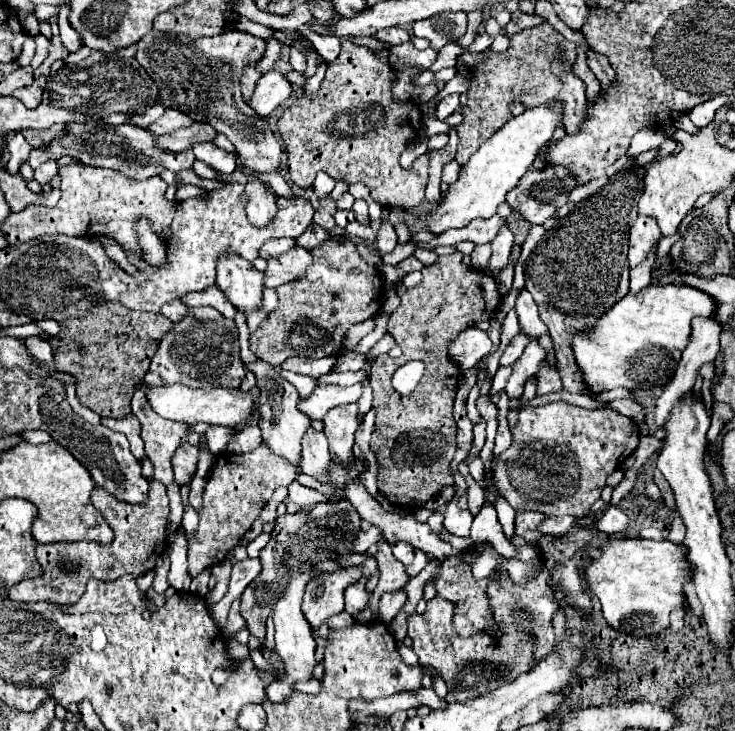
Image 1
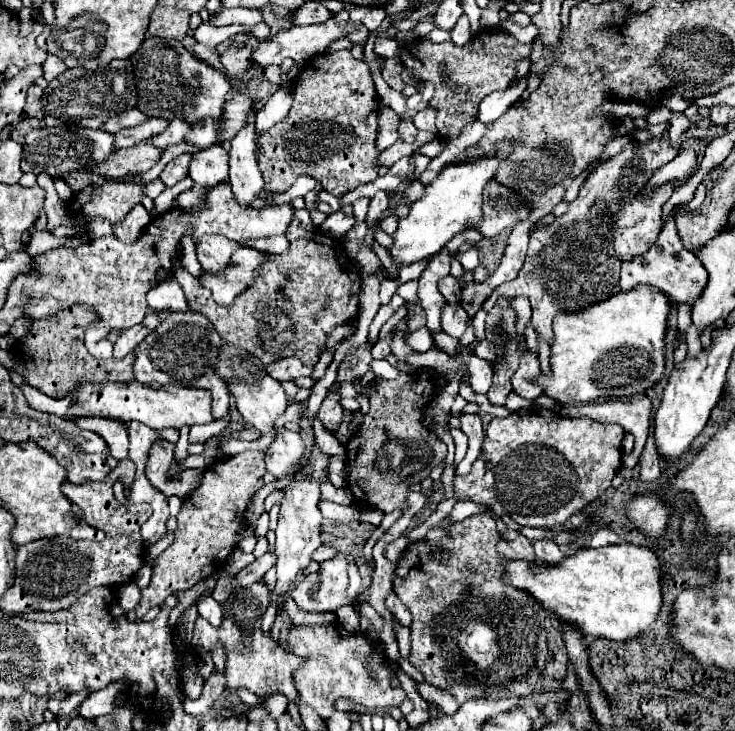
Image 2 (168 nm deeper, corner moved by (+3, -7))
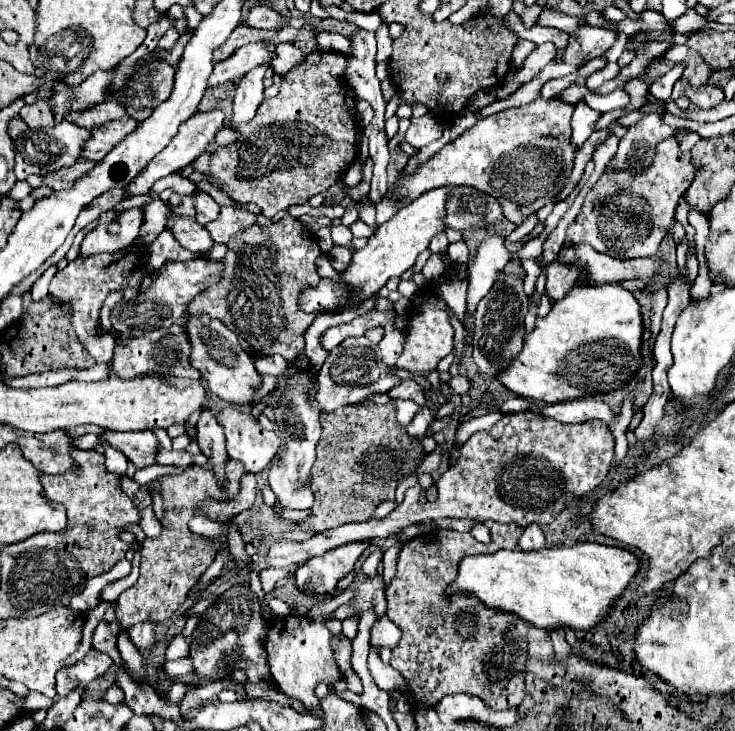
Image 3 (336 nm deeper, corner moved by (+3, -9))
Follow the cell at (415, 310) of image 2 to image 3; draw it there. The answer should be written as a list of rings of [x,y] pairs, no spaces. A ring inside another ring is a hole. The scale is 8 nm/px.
[[[363,401],[359,415],[347,422],[348,408],[339,408],[333,413],[321,413],[323,433],[317,443],[317,461],[311,471],[311,489],[315,503],[313,515],[303,521],[303,529],[327,531],[345,523],[367,521],[375,507],[383,501],[395,499],[397,483],[415,473],[423,459],[423,445],[419,439],[411,439],[405,427],[395,417],[393,401],[377,405]]]

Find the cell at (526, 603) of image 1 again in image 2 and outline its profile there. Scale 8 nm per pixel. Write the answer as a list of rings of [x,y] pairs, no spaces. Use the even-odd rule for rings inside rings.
[[[479,513],[479,515],[473,515],[461,523],[451,523],[447,527],[433,527],[423,539],[411,543],[403,557],[397,561],[397,567],[395,567],[395,575],[393,575],[393,591],[395,595],[403,601],[403,605],[411,611],[411,617],[413,617],[413,623],[411,623],[411,653],[409,653],[409,663],[419,669],[425,677],[425,681],[429,685],[435,685],[435,687],[441,687],[441,689],[447,689],[451,695],[455,695],[455,699],[459,703],[463,701],[469,701],[469,699],[507,699],[507,697],[527,697],[533,689],[535,689],[535,683],[537,679],[543,675],[543,669],[545,669],[545,663],[547,663],[547,631],[545,631],[545,619],[547,619],[547,613],[545,609],[527,593],[519,591],[519,589],[511,589],[509,585],[503,585],[501,577],[503,577],[503,563],[509,561],[509,559],[525,559],[529,563],[535,563],[535,553],[531,549],[531,541],[525,537],[525,535],[519,535],[517,539],[513,541],[503,541],[497,533],[497,527],[495,527],[495,519],[487,513]],[[433,551],[439,551],[439,553],[449,553],[449,559],[445,563],[441,563],[441,559],[431,559],[431,553]]]

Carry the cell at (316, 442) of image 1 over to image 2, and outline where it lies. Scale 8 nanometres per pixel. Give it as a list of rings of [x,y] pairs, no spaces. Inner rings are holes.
[[[281,429],[265,451],[265,467],[275,477],[285,477],[305,455],[305,441],[299,433]]]

